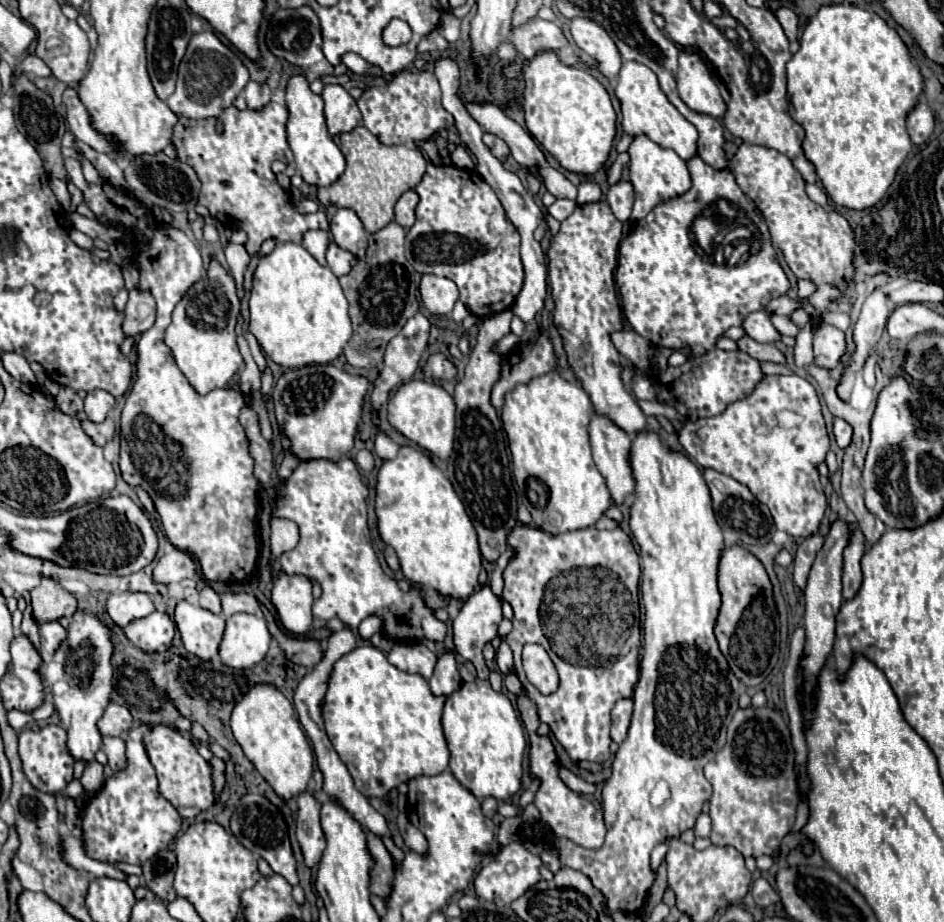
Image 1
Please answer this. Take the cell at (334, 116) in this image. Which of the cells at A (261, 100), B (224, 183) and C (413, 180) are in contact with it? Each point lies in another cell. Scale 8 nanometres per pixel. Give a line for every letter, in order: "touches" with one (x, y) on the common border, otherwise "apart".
A: apart
B: apart
C: touches (348, 131)

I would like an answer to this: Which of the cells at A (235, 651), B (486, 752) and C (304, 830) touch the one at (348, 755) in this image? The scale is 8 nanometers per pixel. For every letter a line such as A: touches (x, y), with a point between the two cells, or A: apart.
A: apart
B: touches (443, 733)
C: apart

